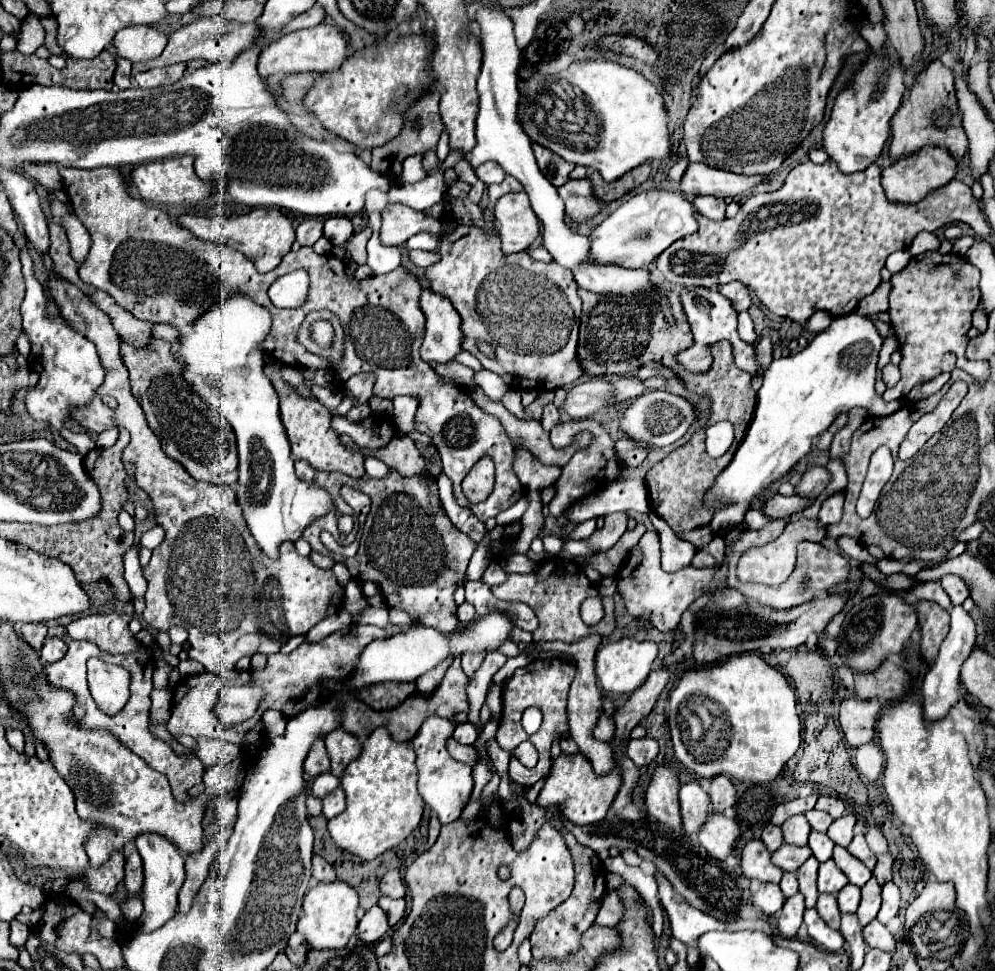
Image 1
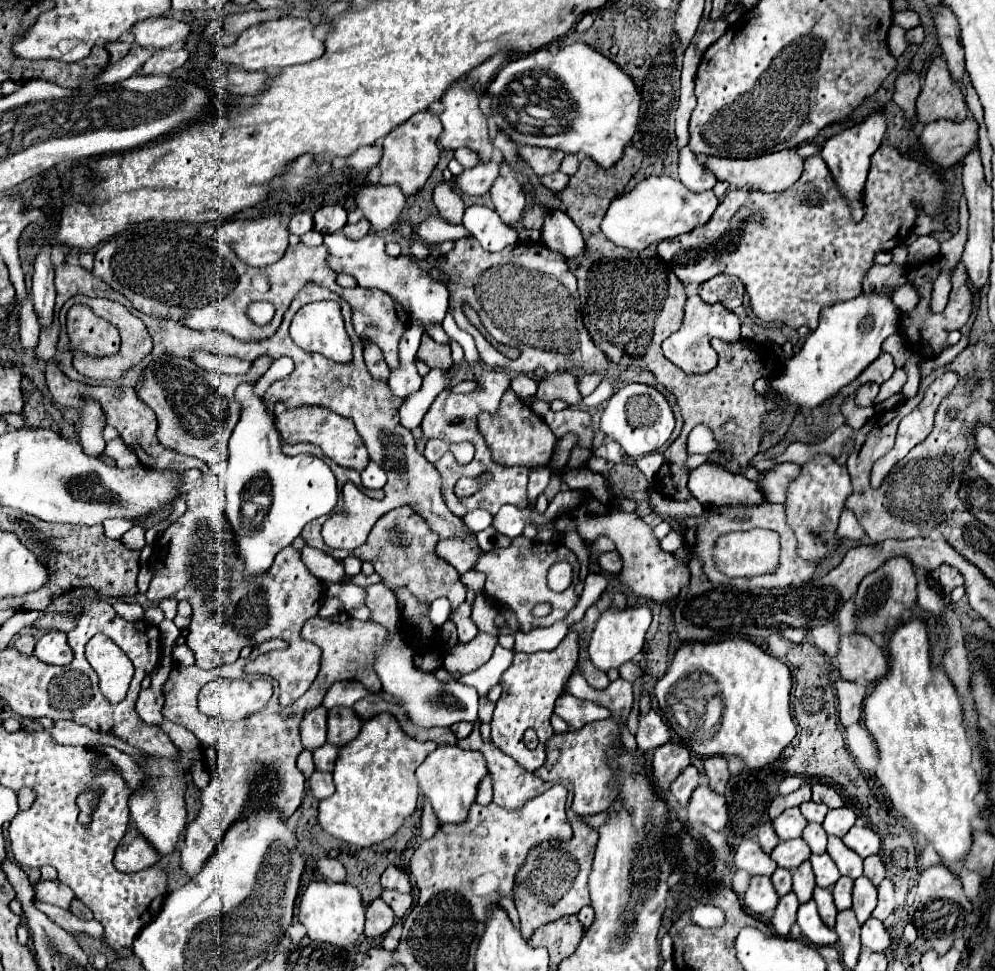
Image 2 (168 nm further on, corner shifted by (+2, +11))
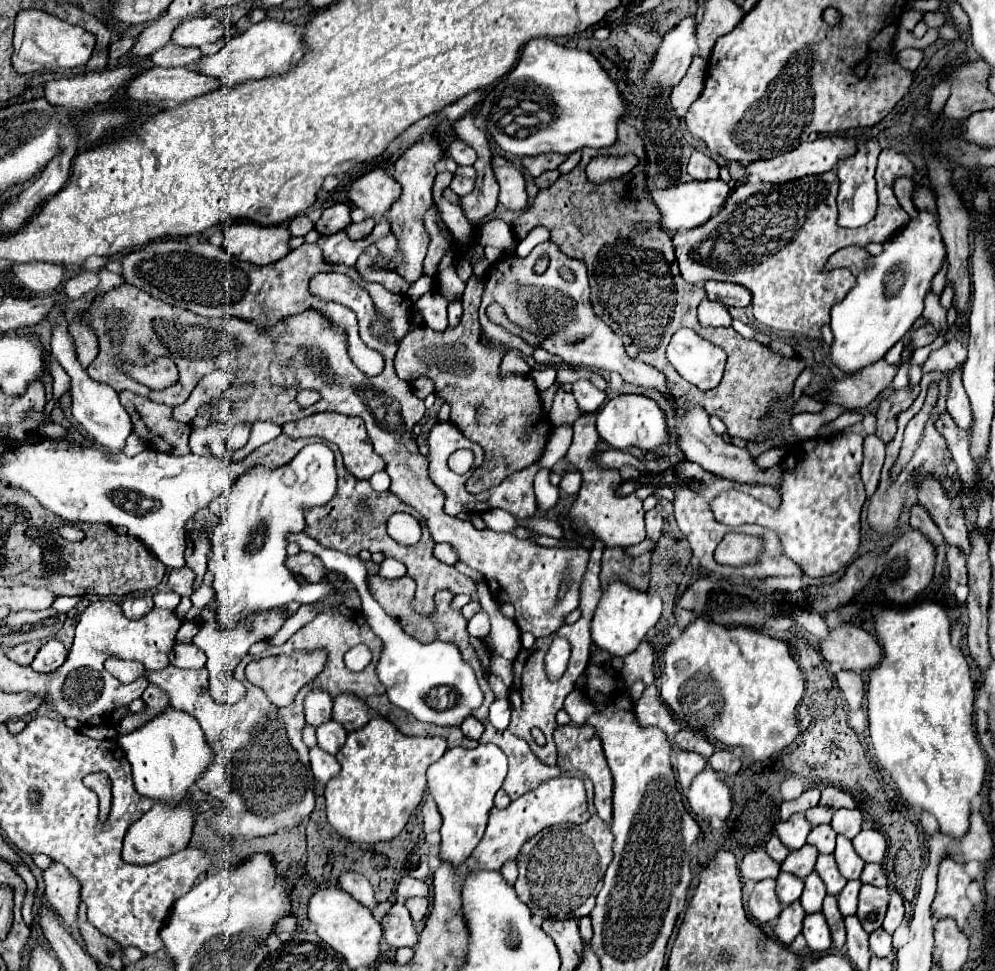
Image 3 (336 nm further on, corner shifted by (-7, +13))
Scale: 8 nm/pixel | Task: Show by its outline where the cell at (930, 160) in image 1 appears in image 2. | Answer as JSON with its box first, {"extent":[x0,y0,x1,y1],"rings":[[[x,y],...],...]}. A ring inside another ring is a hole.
{"extent":[919,117,979,167],"rings":[[[973,117],[965,121],[941,119],[925,125],[919,147],[925,151],[933,163],[941,167],[957,165],[977,147],[979,143],[979,123]]]}

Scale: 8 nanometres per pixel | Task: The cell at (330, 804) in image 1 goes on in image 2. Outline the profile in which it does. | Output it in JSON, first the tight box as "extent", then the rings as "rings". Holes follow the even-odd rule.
{"extent":[307,771,335,801],"rings":[[[313,771],[313,775],[307,779],[309,781],[309,789],[311,789],[311,793],[321,801],[321,799],[325,799],[325,797],[329,797],[329,795],[333,795],[333,791],[335,791],[335,785],[333,785],[333,777],[331,777],[331,773],[329,771]]]}

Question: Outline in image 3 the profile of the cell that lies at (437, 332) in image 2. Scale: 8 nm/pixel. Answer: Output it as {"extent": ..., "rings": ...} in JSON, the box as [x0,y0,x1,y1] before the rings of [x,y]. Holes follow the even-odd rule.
{"extent":[414,291,448,331],"rings":[[[428,291],[424,293],[414,307],[422,313],[424,323],[434,329],[434,331],[444,331],[448,327],[448,319],[446,319],[446,307],[448,301],[444,301],[444,297],[440,297],[436,291]]]}

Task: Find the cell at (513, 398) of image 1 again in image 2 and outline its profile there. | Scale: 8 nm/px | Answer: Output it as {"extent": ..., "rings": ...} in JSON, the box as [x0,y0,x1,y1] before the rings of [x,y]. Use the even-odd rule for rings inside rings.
{"extent":[535,373,581,405],"rings":[[[571,373],[545,375],[539,381],[539,389],[537,389],[535,397],[549,401],[549,403],[553,399],[563,399],[569,405],[577,405],[581,401],[581,395],[579,395],[579,389],[577,389],[577,377],[571,375]]]}

